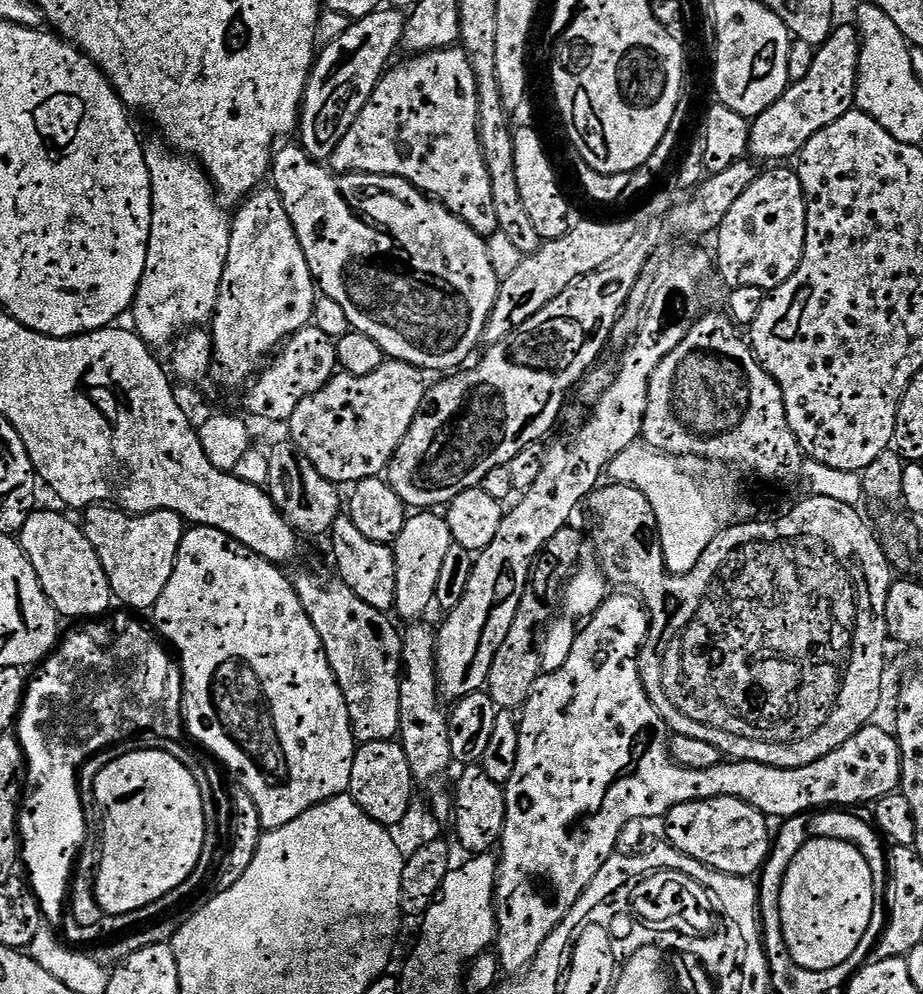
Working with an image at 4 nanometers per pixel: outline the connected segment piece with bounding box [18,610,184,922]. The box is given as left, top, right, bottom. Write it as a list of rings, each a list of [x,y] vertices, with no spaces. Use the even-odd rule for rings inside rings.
[[[120,610],[113,620],[98,618],[102,620],[96,620],[68,637],[65,635],[55,651],[43,661],[44,673],[33,684],[31,681],[27,685],[24,707],[20,709],[18,739],[26,761],[27,784],[18,817],[18,835],[22,841],[22,864],[28,867],[27,879],[40,902],[43,919],[48,922],[66,916],[66,901],[77,863],[77,849],[86,837],[84,804],[80,801],[76,771],[95,752],[119,740],[128,740],[131,736],[170,739],[171,730],[164,724],[155,724],[152,711],[156,707],[179,709],[184,703],[184,678],[173,653],[159,639],[156,641],[151,630],[143,628],[132,616],[135,615]]]

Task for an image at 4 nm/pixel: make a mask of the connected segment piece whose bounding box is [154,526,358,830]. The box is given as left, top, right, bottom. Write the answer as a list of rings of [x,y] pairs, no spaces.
[[[192,526],[184,533],[180,543],[180,557],[176,560],[176,569],[174,574],[170,574],[170,582],[166,582],[166,590],[162,590],[162,598],[158,598],[154,609],[157,622],[164,624],[165,637],[163,636],[163,639],[176,652],[184,651],[186,659],[217,659],[220,661],[220,664],[216,666],[216,670],[210,676],[210,686],[208,686],[208,690],[212,692],[212,702],[216,706],[216,712],[200,714],[200,716],[220,718],[222,720],[222,730],[234,742],[234,746],[238,746],[238,751],[246,756],[248,764],[256,766],[259,765],[258,762],[261,760],[268,768],[277,767],[276,772],[278,775],[288,775],[286,790],[274,788],[270,792],[268,800],[260,800],[256,803],[260,815],[260,824],[264,830],[288,825],[294,818],[298,818],[306,810],[312,809],[314,805],[328,801],[334,796],[345,795],[350,786],[350,770],[354,766],[354,754],[358,747],[358,741],[352,732],[350,710],[344,697],[344,689],[340,687],[339,682],[336,681],[336,675],[332,673],[332,667],[326,658],[322,638],[318,634],[318,630],[314,630],[314,622],[308,617],[308,612],[304,608],[304,603],[300,601],[300,595],[296,592],[293,581],[291,579],[287,580],[280,572],[282,571],[276,564],[252,552],[242,542],[226,535],[222,530]]]

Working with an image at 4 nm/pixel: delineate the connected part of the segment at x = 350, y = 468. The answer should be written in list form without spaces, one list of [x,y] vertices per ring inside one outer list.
[[[385,359],[374,374],[355,376],[341,371],[330,382],[326,382],[322,390],[298,402],[298,410],[294,410],[294,414],[286,422],[286,428],[292,431],[290,440],[314,464],[318,474],[322,474],[322,477],[334,485],[354,486],[359,480],[369,480],[372,476],[387,473],[388,464],[394,458],[402,438],[406,438],[406,432],[410,430],[424,405],[426,383],[424,384],[424,376],[420,371],[415,364],[389,359]]]

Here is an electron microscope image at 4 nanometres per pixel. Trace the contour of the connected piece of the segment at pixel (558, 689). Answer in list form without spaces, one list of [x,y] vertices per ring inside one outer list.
[[[620,590],[617,594],[609,595],[608,599],[605,600],[604,604],[594,615],[577,631],[576,633],[576,641],[574,642],[574,650],[570,650],[570,658],[566,658],[566,666],[562,666],[558,670],[554,670],[553,672],[544,672],[541,675],[540,679],[537,680],[536,684],[532,688],[532,695],[528,697],[528,700],[522,705],[522,711],[519,713],[521,716],[518,716],[518,727],[520,730],[520,737],[518,738],[518,744],[514,749],[514,755],[516,755],[516,765],[512,768],[512,773],[508,776],[508,784],[507,780],[506,783],[503,785],[504,790],[504,797],[506,798],[506,822],[504,823],[504,835],[498,845],[498,859],[499,859],[499,874],[497,876],[496,882],[496,916],[499,922],[499,929],[498,935],[495,938],[494,948],[495,951],[498,953],[499,959],[499,967],[503,969],[508,974],[520,974],[531,967],[533,960],[535,959],[536,955],[539,954],[539,951],[542,950],[543,943],[546,942],[548,938],[552,935],[552,931],[556,928],[561,927],[564,924],[564,919],[568,914],[571,912],[571,908],[575,905],[576,902],[580,899],[583,892],[586,890],[586,886],[590,886],[590,882],[594,882],[594,874],[598,874],[598,870],[602,870],[602,866],[608,861],[611,856],[617,851],[616,843],[620,840],[620,835],[624,832],[624,827],[627,824],[632,824],[635,820],[652,820],[655,816],[660,816],[660,818],[667,817],[668,811],[671,810],[674,806],[678,806],[679,804],[685,804],[686,802],[698,802],[699,800],[713,800],[714,798],[718,798],[719,796],[729,796],[730,798],[738,798],[739,800],[745,800],[746,803],[754,806],[758,809],[759,812],[763,812],[765,816],[769,818],[775,818],[775,816],[784,816],[780,818],[800,818],[800,815],[803,812],[811,813],[813,810],[824,810],[827,809],[829,806],[852,806],[848,804],[868,804],[871,805],[873,802],[880,801],[883,799],[884,796],[888,796],[892,793],[895,793],[897,789],[900,787],[900,771],[902,770],[902,758],[900,757],[900,750],[899,750],[899,742],[896,739],[895,735],[891,731],[888,732],[884,728],[876,728],[877,726],[869,726],[867,728],[863,728],[862,730],[858,730],[858,734],[854,734],[854,738],[850,738],[846,742],[842,742],[842,746],[838,746],[834,751],[830,754],[826,754],[820,760],[809,759],[807,761],[808,764],[804,764],[801,768],[784,768],[788,766],[781,766],[779,763],[776,762],[765,762],[763,759],[760,758],[751,758],[752,760],[740,760],[737,764],[728,764],[728,762],[722,762],[718,766],[714,766],[710,770],[692,770],[690,768],[684,767],[683,763],[679,759],[676,760],[672,757],[672,752],[668,749],[668,728],[664,725],[664,716],[662,713],[659,712],[658,709],[652,705],[652,700],[648,697],[649,690],[646,687],[646,683],[644,682],[642,676],[640,675],[640,652],[641,649],[644,647],[644,643],[648,640],[648,626],[649,626],[649,614],[647,609],[644,606],[643,600],[640,599],[639,595],[633,594],[631,591],[628,590]]]

